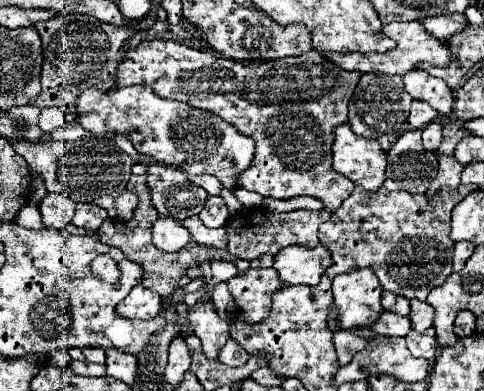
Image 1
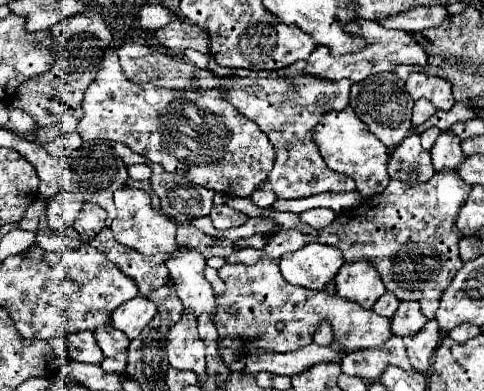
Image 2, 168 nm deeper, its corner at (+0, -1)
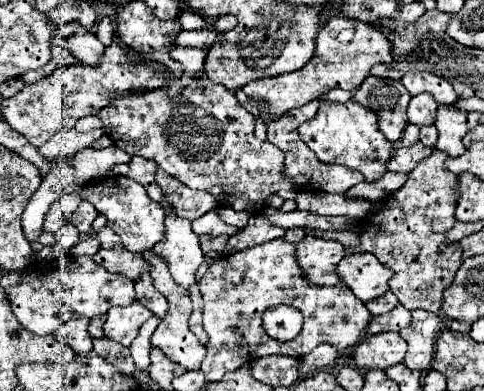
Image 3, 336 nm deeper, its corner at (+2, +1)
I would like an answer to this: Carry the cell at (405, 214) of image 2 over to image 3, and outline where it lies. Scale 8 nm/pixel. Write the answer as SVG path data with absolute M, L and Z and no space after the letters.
M433 149L433 153L409 173L409 181L393 193L393 197L385 199L385 209L365 217L365 229L359 233L361 245L347 247L345 253L373 253L383 265L395 271L389 287L401 305L437 313L443 303L443 291L453 283L457 269L463 263L459 243L445 243L445 233L455 225L455 195L457 175L445 169L445 151Z

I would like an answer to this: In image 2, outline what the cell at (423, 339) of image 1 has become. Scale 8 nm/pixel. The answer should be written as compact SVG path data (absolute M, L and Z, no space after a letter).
M433 319L423 327L423 331L419 331L419 335L403 339L407 353L409 353L409 361L417 371L427 373L427 369L431 365L431 355L433 355L435 347L439 345L439 339L441 339L439 325Z

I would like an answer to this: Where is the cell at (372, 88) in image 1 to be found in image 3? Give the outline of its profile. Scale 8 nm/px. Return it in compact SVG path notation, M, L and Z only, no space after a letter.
M367 77L353 95L353 101L379 115L379 127L391 143L397 143L403 135L409 99L411 97L401 81L381 77Z

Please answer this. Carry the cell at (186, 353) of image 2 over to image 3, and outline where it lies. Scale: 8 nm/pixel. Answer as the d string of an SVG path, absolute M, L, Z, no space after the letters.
M145 251L143 253L143 259L151 265L149 273L153 277L153 285L159 293L163 293L163 297L169 301L169 311L165 313L163 321L159 323L159 327L155 329L153 337L151 337L151 343L155 347L159 347L171 361L177 361L179 365L183 365L185 369L199 369L203 357L205 357L205 345L199 343L199 339L189 331L189 315L191 315L191 299L189 299L189 291L181 285L177 285L165 265L165 261L161 261L161 257L157 257L155 251Z

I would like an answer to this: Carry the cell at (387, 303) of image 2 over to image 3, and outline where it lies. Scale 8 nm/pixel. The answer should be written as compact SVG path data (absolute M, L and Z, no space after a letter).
M387 291L383 297L377 297L373 301L367 301L365 307L371 311L371 315L381 315L381 313L389 313L397 303L399 303L397 297L391 291Z

